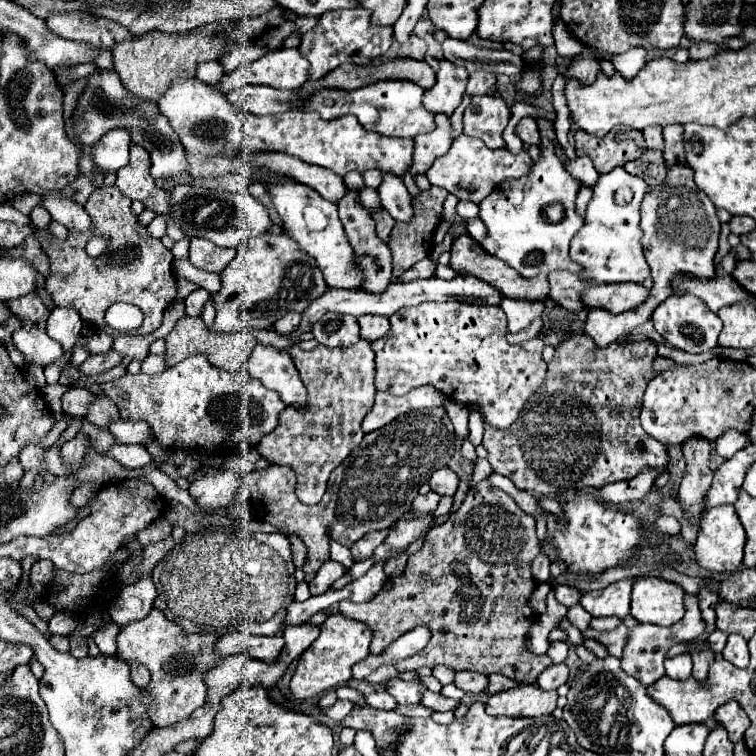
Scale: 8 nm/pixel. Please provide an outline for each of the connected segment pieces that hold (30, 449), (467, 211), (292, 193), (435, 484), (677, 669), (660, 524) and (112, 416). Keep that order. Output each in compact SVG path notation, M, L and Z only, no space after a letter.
M28 444L22 452L20 452L20 464L24 470L36 470L40 468L44 458L44 448L36 446L36 444Z
M460 200L458 206L456 206L456 212L458 212L464 220L476 218L476 216L478 216L478 204L470 204L468 200Z
M272 180L268 184L268 190L270 190L272 202L274 202L280 218L284 220L286 234L294 242L298 242L298 246L316 260L318 268L324 274L328 288L348 288L348 290L362 288L364 274L358 268L354 248L350 246L344 226L338 218L338 206L324 200L310 186L304 186L294 180Z
M442 468L432 474L430 486L440 496L454 496L458 488L458 476L450 468Z
M690 654L666 658L664 668L666 668L666 674L668 674L670 678L686 680L686 678L692 674L692 658L690 658Z
M662 516L657 519L651 527L653 530L656 529L657 532L670 535L679 535L681 530L681 525L679 521L672 516Z
M98 396L96 402L90 406L90 412L86 414L86 420L98 428L108 428L108 424L118 418L120 418L120 412L112 404L112 400L108 400L108 396Z

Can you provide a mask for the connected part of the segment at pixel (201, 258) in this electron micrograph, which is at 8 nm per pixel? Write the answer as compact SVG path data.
M190 238L190 262L202 270L220 274L234 254L234 248L218 248L206 238Z

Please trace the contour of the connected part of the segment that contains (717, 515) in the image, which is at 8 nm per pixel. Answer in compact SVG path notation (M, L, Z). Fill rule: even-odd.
M732 504L716 506L702 516L700 532L696 538L696 558L702 568L708 568L718 574L738 570L742 564L742 556L744 556L744 544L746 544L746 532Z

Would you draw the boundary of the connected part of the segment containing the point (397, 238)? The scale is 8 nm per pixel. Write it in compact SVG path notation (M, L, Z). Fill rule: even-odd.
M430 188L426 192L422 192L418 198L414 198L414 220L410 224L396 224L392 228L390 234L390 250L392 250L392 276L400 276L402 272L406 272L410 266L414 266L416 262L420 262L422 258L426 258L434 246L432 236L436 226L442 220L442 208L444 208L444 200L446 200L448 192L442 188Z

